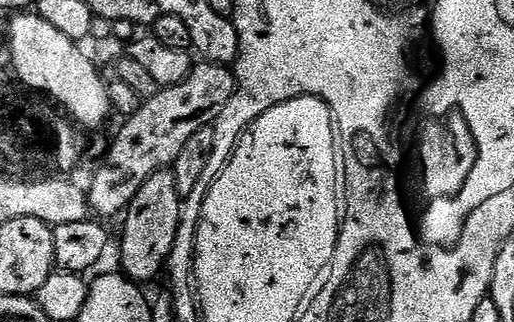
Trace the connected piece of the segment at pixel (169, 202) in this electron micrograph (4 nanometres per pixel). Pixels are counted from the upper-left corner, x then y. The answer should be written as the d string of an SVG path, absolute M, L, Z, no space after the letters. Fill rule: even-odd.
M170 168L153 174L127 204L121 217L123 238L119 241L119 253L123 256L122 272L132 281L144 283L164 272L178 231L180 204L181 194L177 191Z

